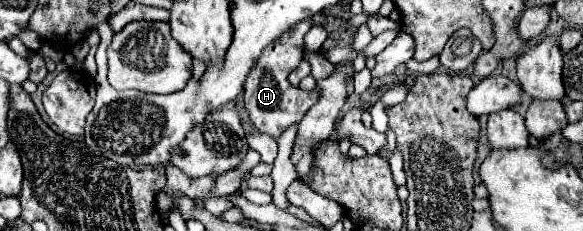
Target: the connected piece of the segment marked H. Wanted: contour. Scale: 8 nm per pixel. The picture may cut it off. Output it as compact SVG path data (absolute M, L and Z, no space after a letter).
M304 20L304 24L296 24L296 28L288 32L288 36L282 36L280 40L276 40L276 44L272 44L272 48L266 48L260 54L256 68L248 74L248 84L244 86L244 104L248 116L258 132L272 138L278 138L288 126L300 124L304 114L318 100L318 87L304 92L288 82L288 74L304 60L304 34L310 30L310 26L310 20Z

